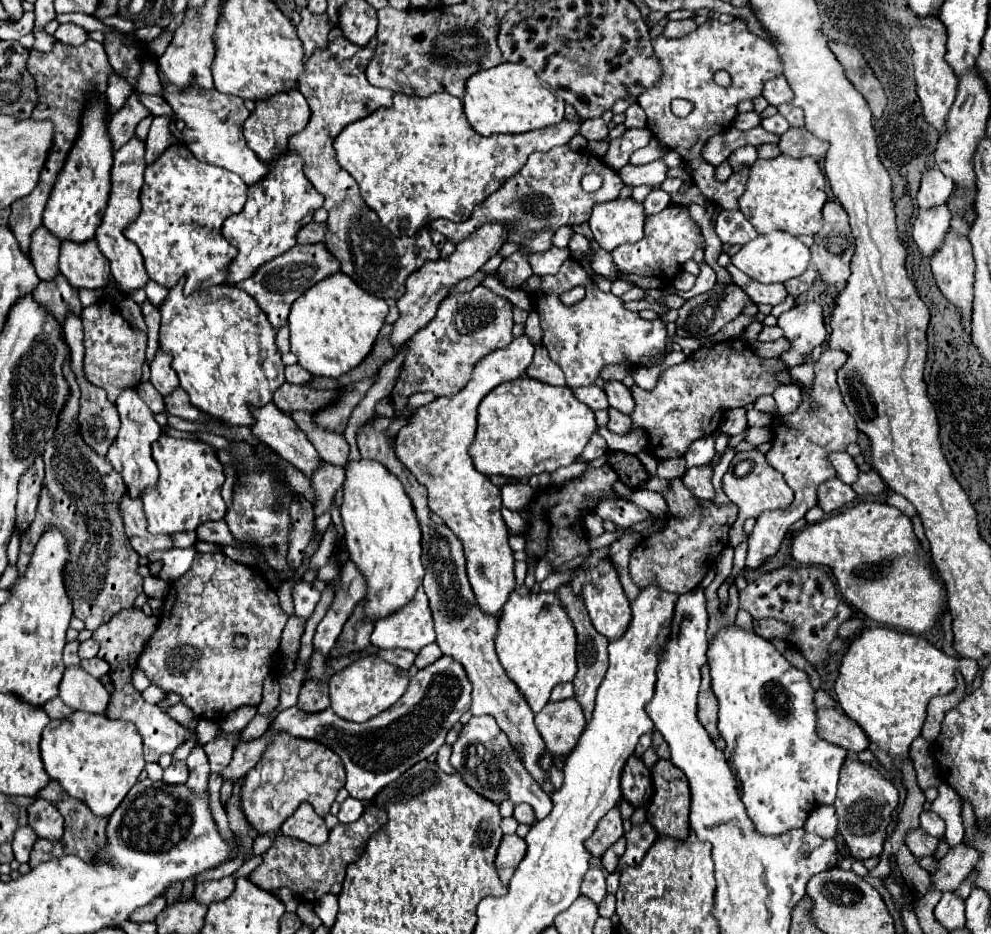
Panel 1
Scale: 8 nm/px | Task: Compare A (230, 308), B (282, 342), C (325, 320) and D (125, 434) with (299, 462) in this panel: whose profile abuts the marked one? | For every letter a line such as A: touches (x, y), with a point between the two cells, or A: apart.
A: touches (254, 415)
B: apart
C: apart
D: apart

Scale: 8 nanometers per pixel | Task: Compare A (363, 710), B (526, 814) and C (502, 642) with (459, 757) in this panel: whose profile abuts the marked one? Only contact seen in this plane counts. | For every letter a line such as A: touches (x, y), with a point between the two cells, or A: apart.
A: apart
B: touches (530, 808)
C: apart

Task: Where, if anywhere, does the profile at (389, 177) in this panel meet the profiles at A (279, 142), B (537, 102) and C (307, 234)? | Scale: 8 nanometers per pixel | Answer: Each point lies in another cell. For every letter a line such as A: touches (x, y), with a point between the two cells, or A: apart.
A: apart
B: touches (502, 133)
C: apart

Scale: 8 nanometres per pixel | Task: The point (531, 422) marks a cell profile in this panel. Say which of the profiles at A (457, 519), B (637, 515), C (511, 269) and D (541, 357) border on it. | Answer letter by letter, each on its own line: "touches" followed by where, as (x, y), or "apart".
A: touches (476, 427)
B: apart
C: apart
D: touches (544, 382)

